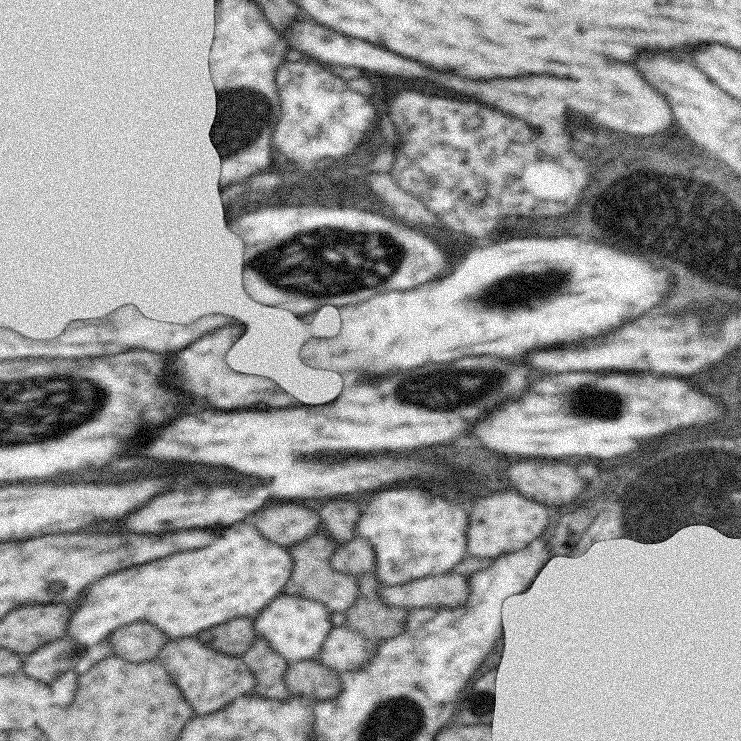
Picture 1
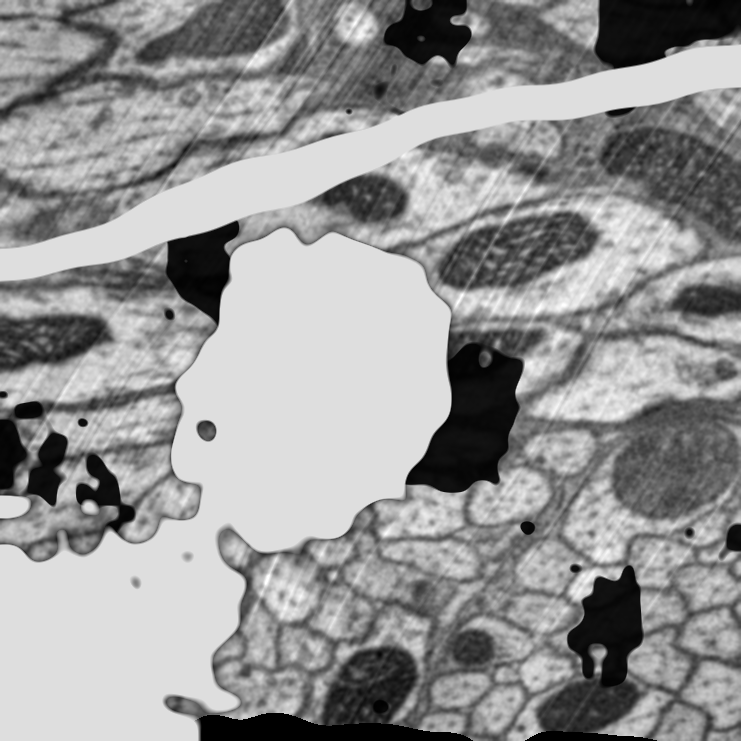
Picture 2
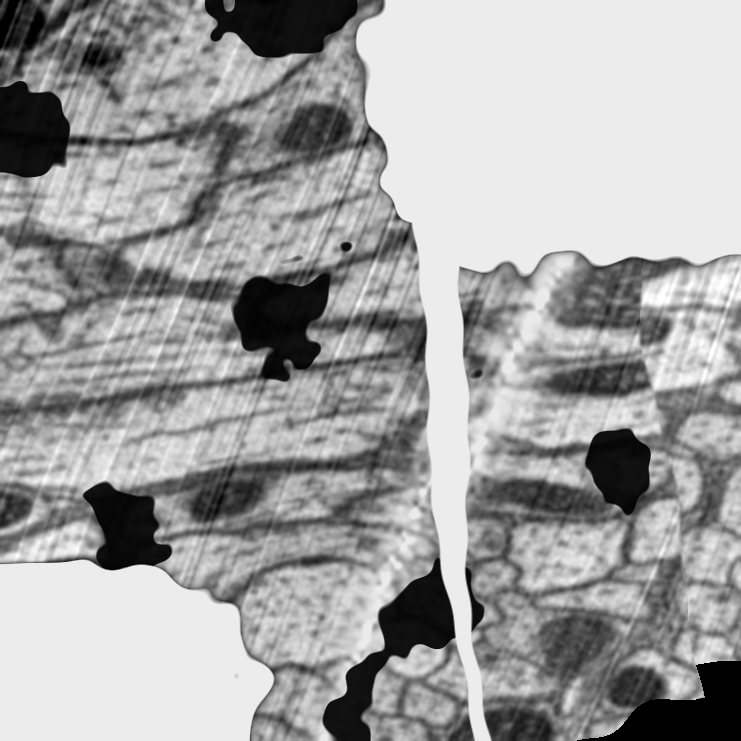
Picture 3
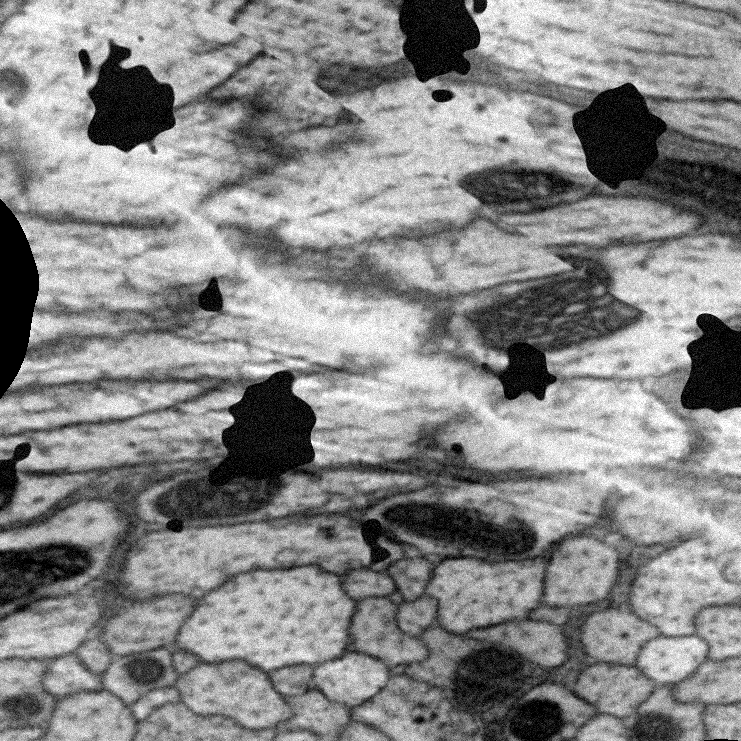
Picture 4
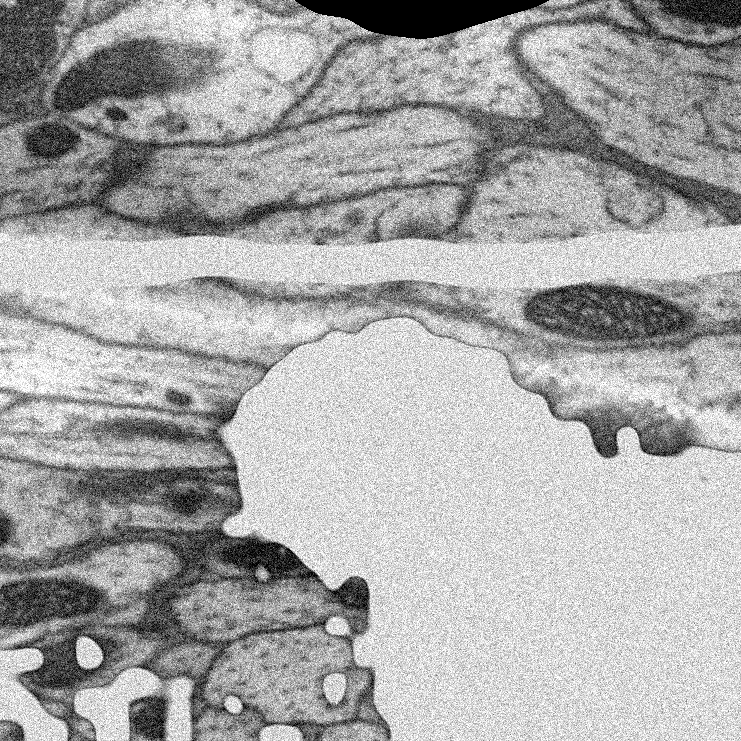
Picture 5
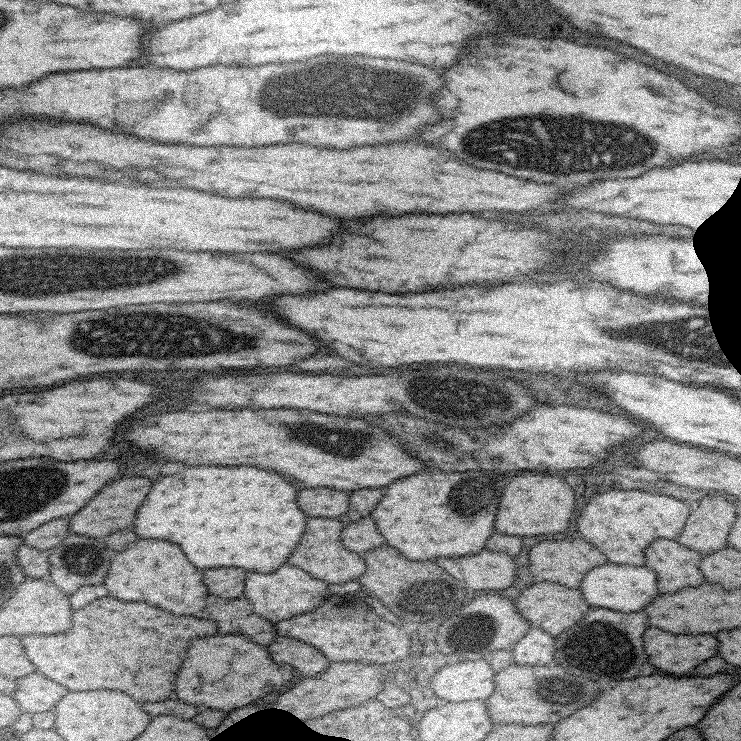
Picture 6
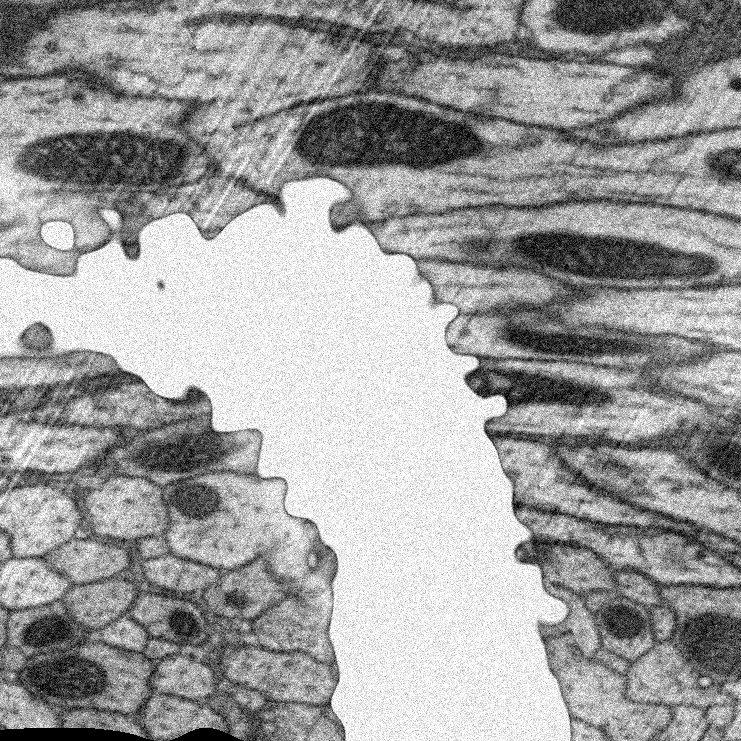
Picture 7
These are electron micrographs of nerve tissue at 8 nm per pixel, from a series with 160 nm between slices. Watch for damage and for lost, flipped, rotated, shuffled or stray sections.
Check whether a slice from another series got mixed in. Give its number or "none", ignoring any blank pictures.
none

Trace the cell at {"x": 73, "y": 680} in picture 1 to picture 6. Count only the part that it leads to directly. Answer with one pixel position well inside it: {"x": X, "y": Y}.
{"x": 38, "y": 608}

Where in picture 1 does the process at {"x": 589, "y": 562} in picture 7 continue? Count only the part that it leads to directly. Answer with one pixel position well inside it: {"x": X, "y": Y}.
{"x": 25, "y": 631}

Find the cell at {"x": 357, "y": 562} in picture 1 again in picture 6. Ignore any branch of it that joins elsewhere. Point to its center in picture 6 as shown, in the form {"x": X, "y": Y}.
{"x": 361, "y": 537}

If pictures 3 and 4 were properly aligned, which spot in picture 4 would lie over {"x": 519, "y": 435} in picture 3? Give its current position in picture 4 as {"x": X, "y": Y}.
{"x": 431, "y": 467}

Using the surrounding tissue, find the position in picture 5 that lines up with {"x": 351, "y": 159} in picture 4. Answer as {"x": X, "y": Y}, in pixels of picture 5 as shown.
{"x": 393, "y": 198}

